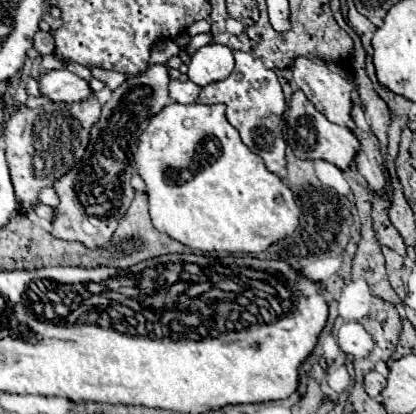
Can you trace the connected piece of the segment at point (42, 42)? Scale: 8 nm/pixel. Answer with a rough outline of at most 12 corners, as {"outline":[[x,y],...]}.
{"outline":[[37,32],[33,48],[43,54],[53,54],[53,36]]}

